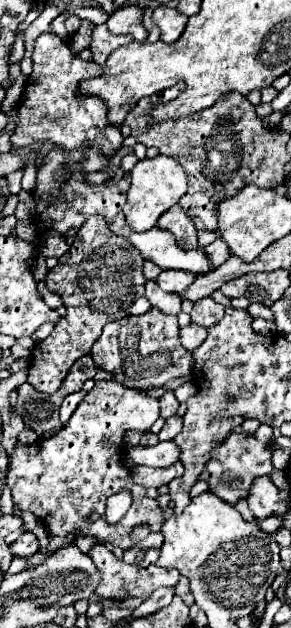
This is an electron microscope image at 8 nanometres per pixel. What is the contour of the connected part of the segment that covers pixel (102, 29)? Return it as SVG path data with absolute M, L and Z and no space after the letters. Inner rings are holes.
M96 25L94 33L92 33L92 43L90 43L92 57L98 65L104 65L104 61L108 59L108 55L114 49L118 49L122 45L128 45L130 41L134 41L132 35L112 35L106 25Z

